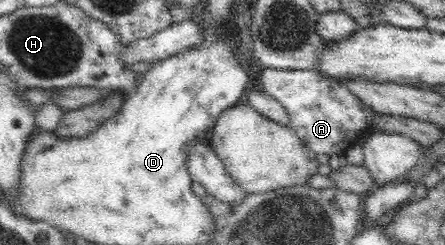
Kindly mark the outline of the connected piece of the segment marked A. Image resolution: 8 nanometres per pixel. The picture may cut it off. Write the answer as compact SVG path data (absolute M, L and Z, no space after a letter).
M263 67L261 79L264 92L287 111L289 128L315 155L338 155L346 151L362 131L370 130L369 125L375 114L373 109L356 100L338 79L324 75L320 70Z

